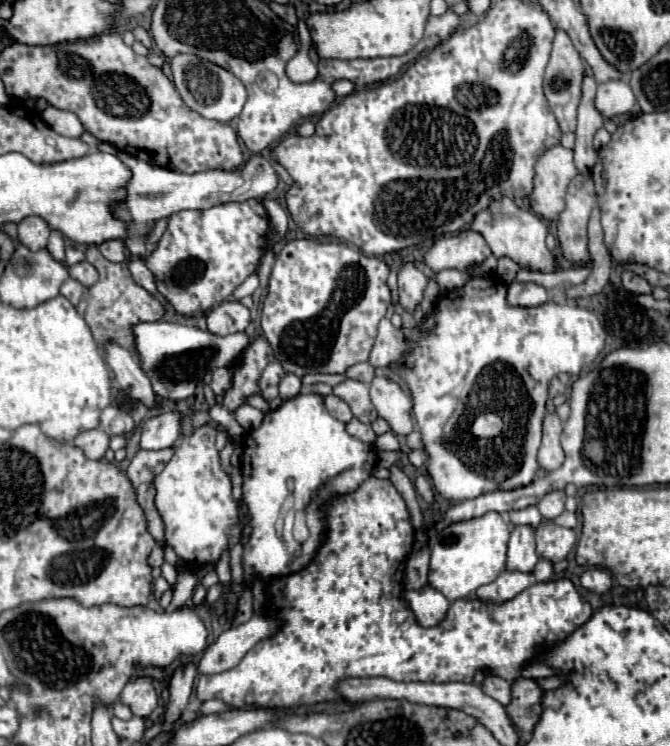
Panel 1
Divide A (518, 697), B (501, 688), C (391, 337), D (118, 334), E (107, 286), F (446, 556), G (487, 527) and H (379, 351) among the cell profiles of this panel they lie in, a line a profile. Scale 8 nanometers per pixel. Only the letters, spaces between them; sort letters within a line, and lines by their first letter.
A
B
C H
D E
F G

